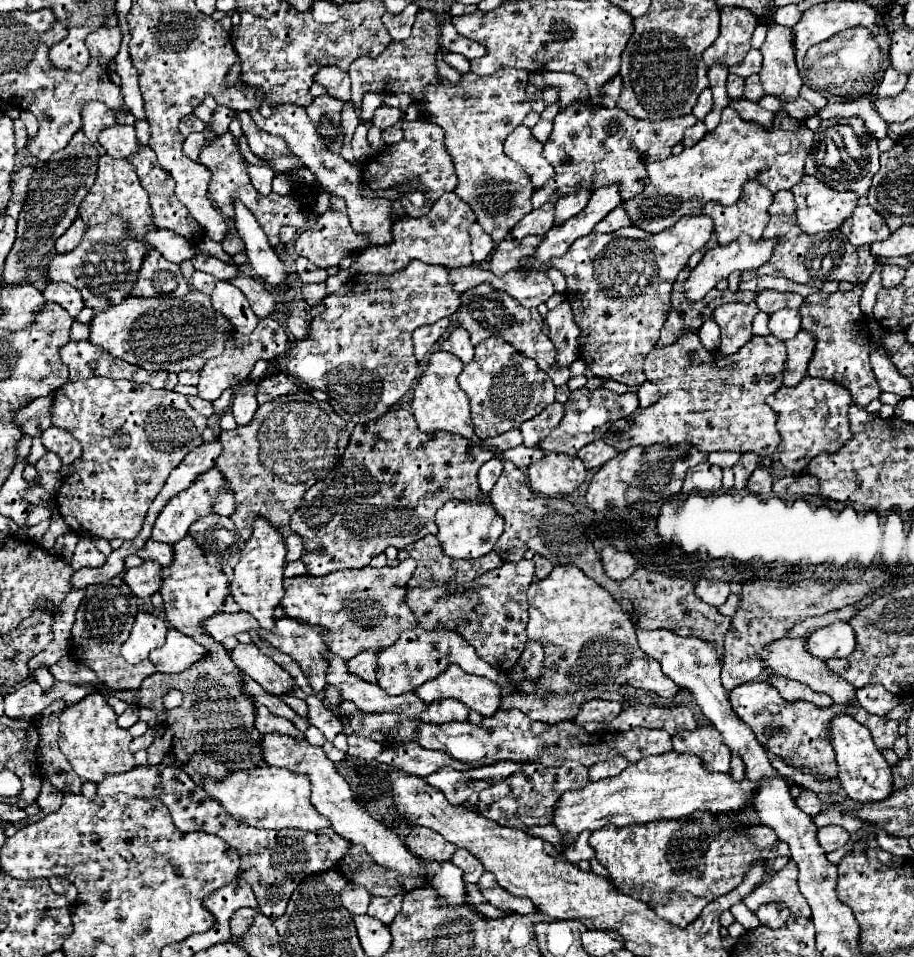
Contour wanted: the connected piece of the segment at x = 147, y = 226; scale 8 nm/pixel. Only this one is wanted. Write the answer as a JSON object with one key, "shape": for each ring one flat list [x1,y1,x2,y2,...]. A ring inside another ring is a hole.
{"shape":[[103,155,99,159,97,181,91,187,91,191,87,193,85,201,81,203,79,217,83,219,83,223,87,227,93,227,93,225,99,225,99,223,107,223,111,217,121,217,123,221,129,223,129,231,133,235,137,235,137,237,141,237,143,233,155,229,155,225,151,223,149,197,147,197,145,189,139,185,135,167,127,159,111,159,109,155]]}

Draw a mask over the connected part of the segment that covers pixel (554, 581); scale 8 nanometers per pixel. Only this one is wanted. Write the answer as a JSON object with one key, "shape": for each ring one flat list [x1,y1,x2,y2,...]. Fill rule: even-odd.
{"shape":[[557,565,547,579,531,583,527,599,527,635,529,639,543,643,545,665,543,675,537,683,521,681,517,691,533,695,573,693,579,689,593,689,597,685,617,683,631,685,643,691,653,691,665,699,679,693,679,687,669,681,669,677,665,677,661,665,655,659,649,661,641,653,633,623,621,611,619,603,581,569,573,565]]}

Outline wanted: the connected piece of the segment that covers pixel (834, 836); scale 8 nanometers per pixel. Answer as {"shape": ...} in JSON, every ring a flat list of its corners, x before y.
{"shape":[[829,825,829,827,821,827,817,831,817,839,821,841,821,847,825,851,835,851,835,849,843,847,849,841,849,833,843,827]]}

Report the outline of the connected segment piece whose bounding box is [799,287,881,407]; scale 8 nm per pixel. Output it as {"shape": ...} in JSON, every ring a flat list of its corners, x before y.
{"shape":[[855,287,845,293,837,291,833,295,825,295,819,291,807,295,799,311,803,317,803,329,809,329,809,333,817,335,817,347,807,373,811,377,819,377,843,385,845,389,851,391,859,407,867,407,873,399,881,395,881,389,869,365,869,341,861,337,861,333,865,331,865,319,859,309,859,297,861,297,861,287]]}

